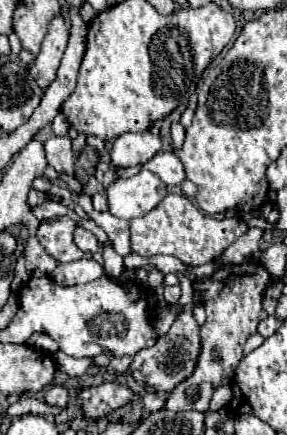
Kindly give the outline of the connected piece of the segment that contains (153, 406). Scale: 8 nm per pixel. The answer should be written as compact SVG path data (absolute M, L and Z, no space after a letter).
M147 393L142 398L143 407L148 412L156 412L162 409L164 401L156 396L155 393Z

